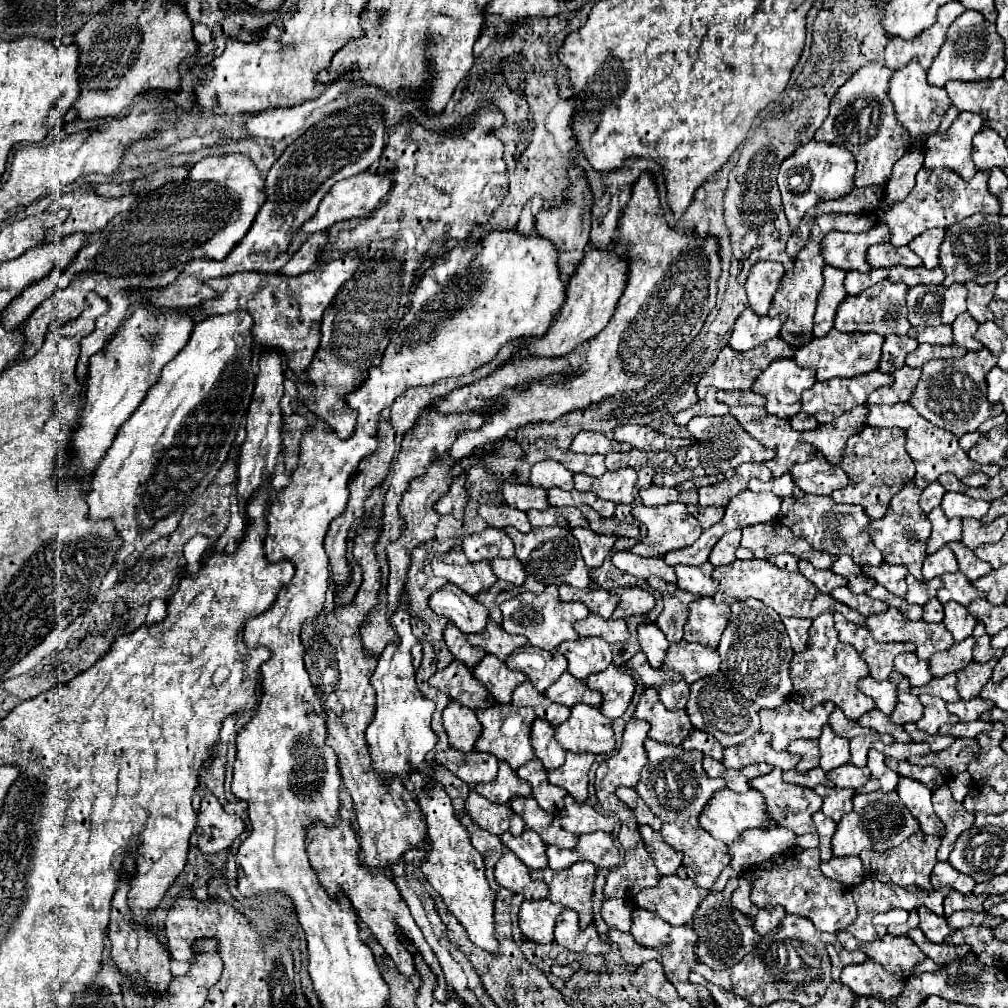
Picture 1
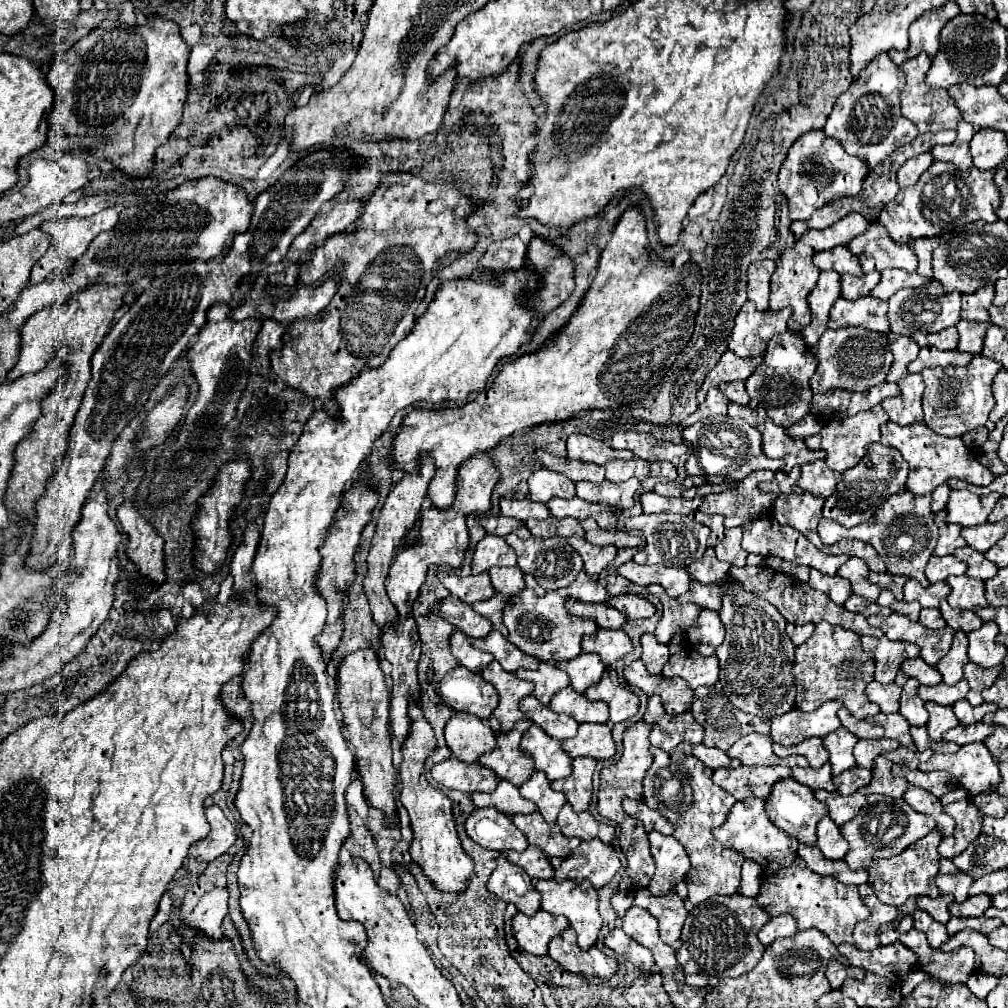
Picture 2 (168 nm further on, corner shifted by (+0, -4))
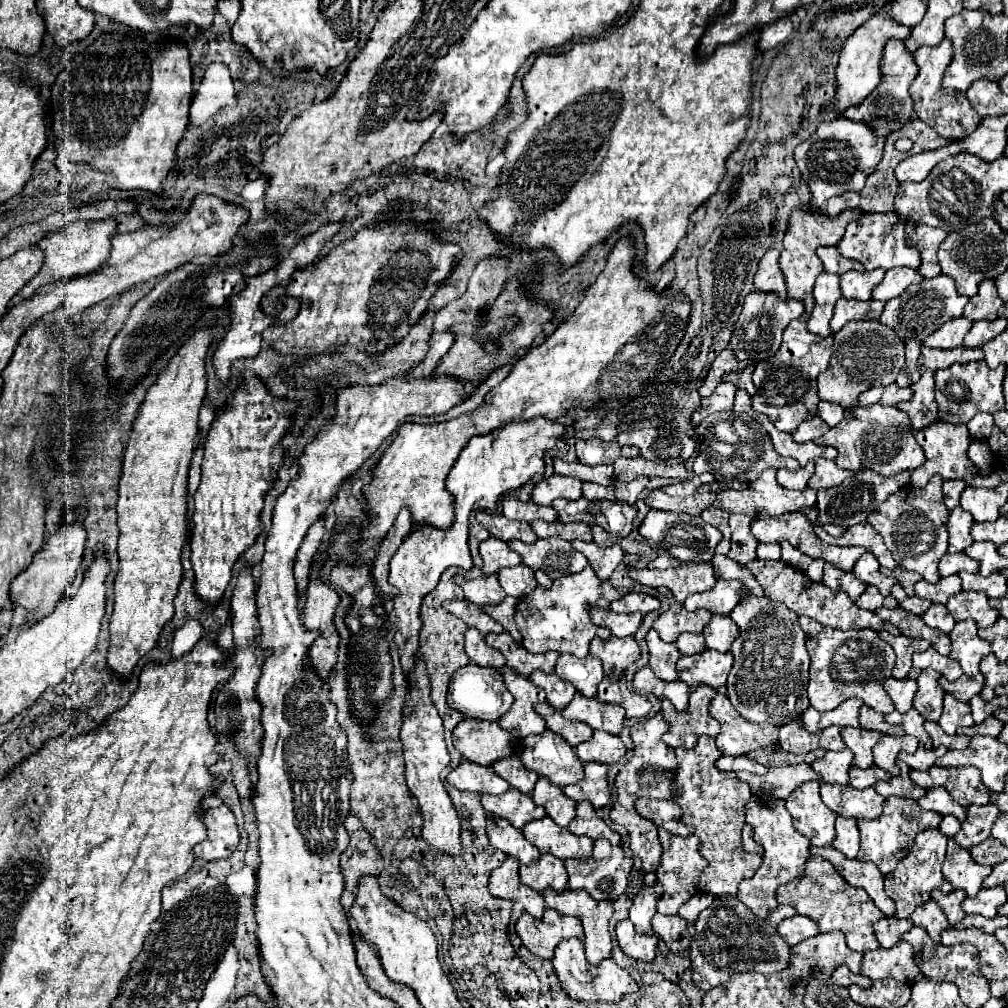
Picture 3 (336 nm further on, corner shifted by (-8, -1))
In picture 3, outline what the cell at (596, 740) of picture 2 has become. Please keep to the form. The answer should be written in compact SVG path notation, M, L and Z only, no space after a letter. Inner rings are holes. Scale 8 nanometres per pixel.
M594 732L590 740L576 746L576 754L582 762L616 764L626 754L626 748L620 736L612 736L608 732Z

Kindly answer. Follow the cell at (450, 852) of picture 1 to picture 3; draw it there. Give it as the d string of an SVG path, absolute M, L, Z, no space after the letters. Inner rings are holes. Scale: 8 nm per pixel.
M420 656L416 658L416 668L408 672L408 684L410 684L410 690L404 706L404 724L400 730L400 740L404 746L404 758L406 758L406 786L410 794L418 800L418 810L424 818L422 840L430 848L436 848L450 856L458 856L462 850L460 820L440 780L440 772L450 764L450 754L444 742L442 718L430 700L430 680L426 674L426 664L420 660Z

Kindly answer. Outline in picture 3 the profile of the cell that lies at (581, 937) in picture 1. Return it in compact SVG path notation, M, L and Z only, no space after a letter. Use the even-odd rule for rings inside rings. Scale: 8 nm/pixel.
M568 938L564 942L560 942L556 946L554 952L554 970L564 986L564 990L568 992L570 998L576 1000L590 1000L590 1002L618 1002L624 994L632 994L638 990L634 978L628 974L628 970L620 968L614 958L606 958L604 962L600 962L598 966L592 966L586 956L584 956L584 942L580 938Z

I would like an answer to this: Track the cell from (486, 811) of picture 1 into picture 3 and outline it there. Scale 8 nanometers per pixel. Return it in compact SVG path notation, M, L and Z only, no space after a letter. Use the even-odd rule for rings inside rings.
M488 814L486 832L488 832L490 844L496 850L502 850L508 856L514 856L522 864L532 864L532 860L538 860L540 856L538 848L524 838L522 830L514 828L506 818Z

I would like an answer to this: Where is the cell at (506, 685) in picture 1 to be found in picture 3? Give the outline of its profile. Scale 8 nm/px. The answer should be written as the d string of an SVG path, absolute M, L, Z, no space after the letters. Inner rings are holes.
M508 666L500 668L500 674L514 696L514 704L504 716L500 716L498 724L518 740L526 738L528 734L542 734L546 730L546 722L534 712L534 704L542 702L546 692Z

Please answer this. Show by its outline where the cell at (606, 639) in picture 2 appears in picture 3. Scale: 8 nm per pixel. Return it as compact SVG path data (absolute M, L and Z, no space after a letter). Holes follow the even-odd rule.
M610 636L608 640L594 638L590 642L590 654L602 660L604 672L608 676L614 676L614 674L622 674L632 662L640 658L640 646L634 640L634 636L628 638Z

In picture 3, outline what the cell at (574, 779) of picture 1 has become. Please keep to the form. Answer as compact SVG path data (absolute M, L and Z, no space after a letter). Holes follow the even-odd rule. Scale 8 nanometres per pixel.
M586 762L584 778L576 784L568 784L562 788L564 794L576 802L590 802L596 810L604 808L610 800L610 788L606 782L606 764Z

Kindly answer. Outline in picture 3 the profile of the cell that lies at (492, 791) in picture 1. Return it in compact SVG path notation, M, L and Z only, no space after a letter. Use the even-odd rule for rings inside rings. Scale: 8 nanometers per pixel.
M508 788L508 792L504 792L502 796L484 794L482 806L486 812L510 820L512 826L516 826L516 828L522 828L526 822L546 816L542 806L534 804L528 794L522 794L516 788Z

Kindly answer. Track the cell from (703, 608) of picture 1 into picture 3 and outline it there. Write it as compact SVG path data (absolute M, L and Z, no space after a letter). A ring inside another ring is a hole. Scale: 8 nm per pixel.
M714 614L712 620L704 626L704 638L706 638L706 648L716 650L716 652L728 652L732 640L736 640L738 628L728 616Z

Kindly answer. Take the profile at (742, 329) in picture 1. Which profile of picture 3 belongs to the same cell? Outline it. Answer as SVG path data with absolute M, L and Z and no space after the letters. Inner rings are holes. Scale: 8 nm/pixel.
M750 292L750 296L744 300L744 308L738 316L738 322L734 324L730 348L736 352L738 360L756 360L756 362L768 360L780 348L784 328L794 318L800 318L802 312L804 312L804 304L800 304L798 300L792 300L792 298L780 300L770 292Z

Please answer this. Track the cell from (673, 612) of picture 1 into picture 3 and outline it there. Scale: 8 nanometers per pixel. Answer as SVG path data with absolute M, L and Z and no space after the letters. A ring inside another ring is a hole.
M672 602L670 608L656 618L654 628L664 642L676 642L678 634L682 632L702 632L702 628L708 624L710 618L712 614L704 608L688 612L682 604Z

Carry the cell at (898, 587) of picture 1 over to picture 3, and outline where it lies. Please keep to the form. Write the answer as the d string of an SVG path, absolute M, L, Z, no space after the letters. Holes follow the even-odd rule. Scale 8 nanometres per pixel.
M882 568L880 572L882 572L882 574L888 574L888 576L892 576L892 578L896 578L896 580L902 584L902 588L904 588L904 592L906 592L908 596L914 596L914 584L916 584L918 580L922 580L920 574L910 572L910 570L904 570L904 568L894 568L894 570Z

